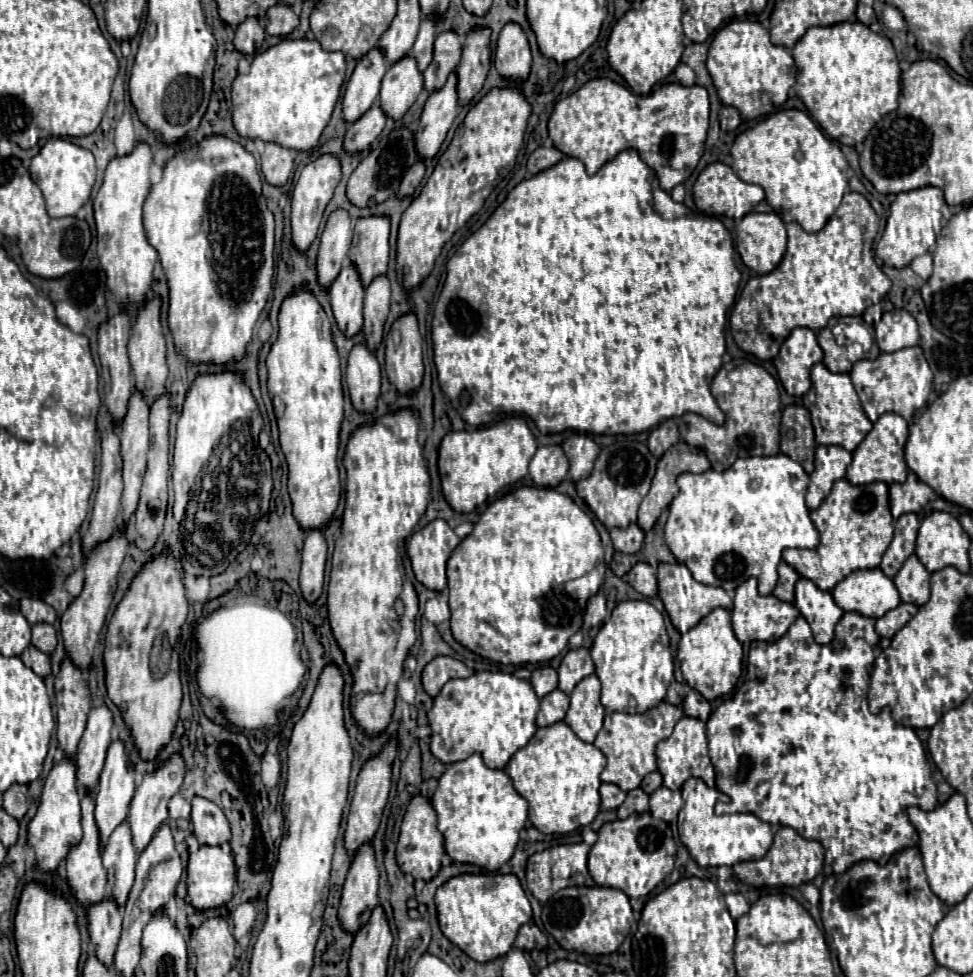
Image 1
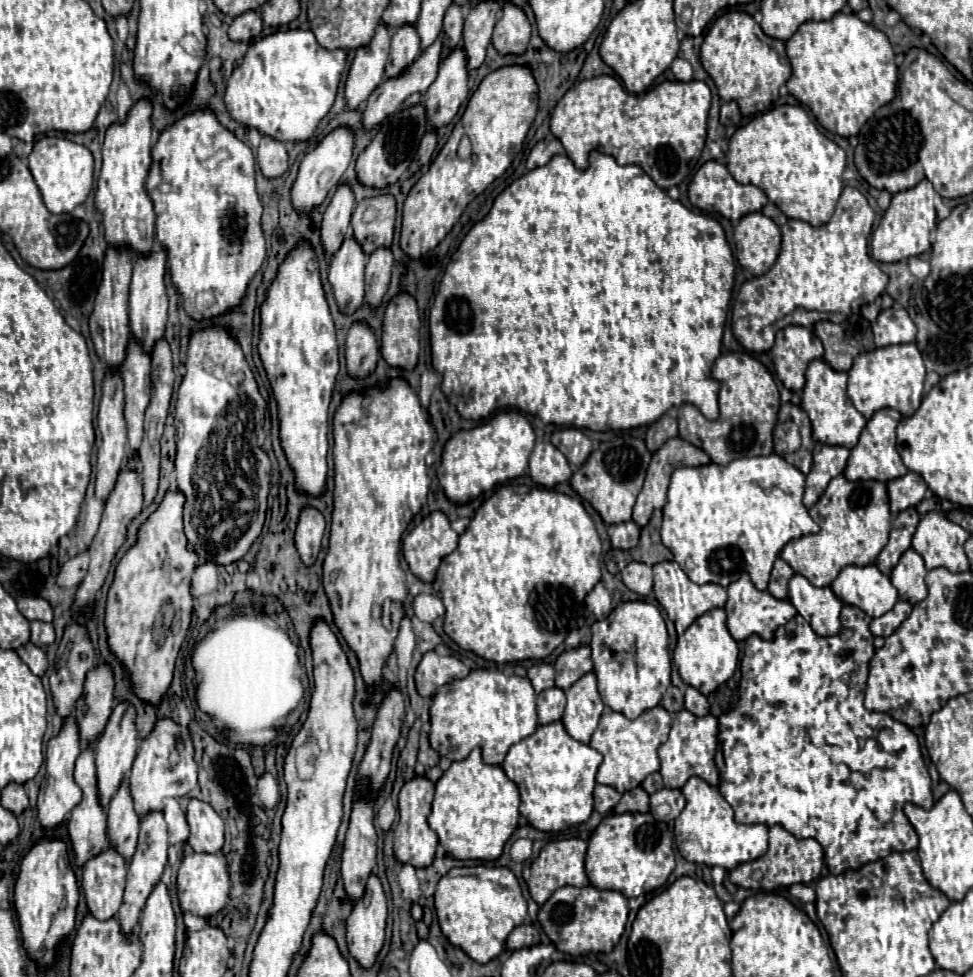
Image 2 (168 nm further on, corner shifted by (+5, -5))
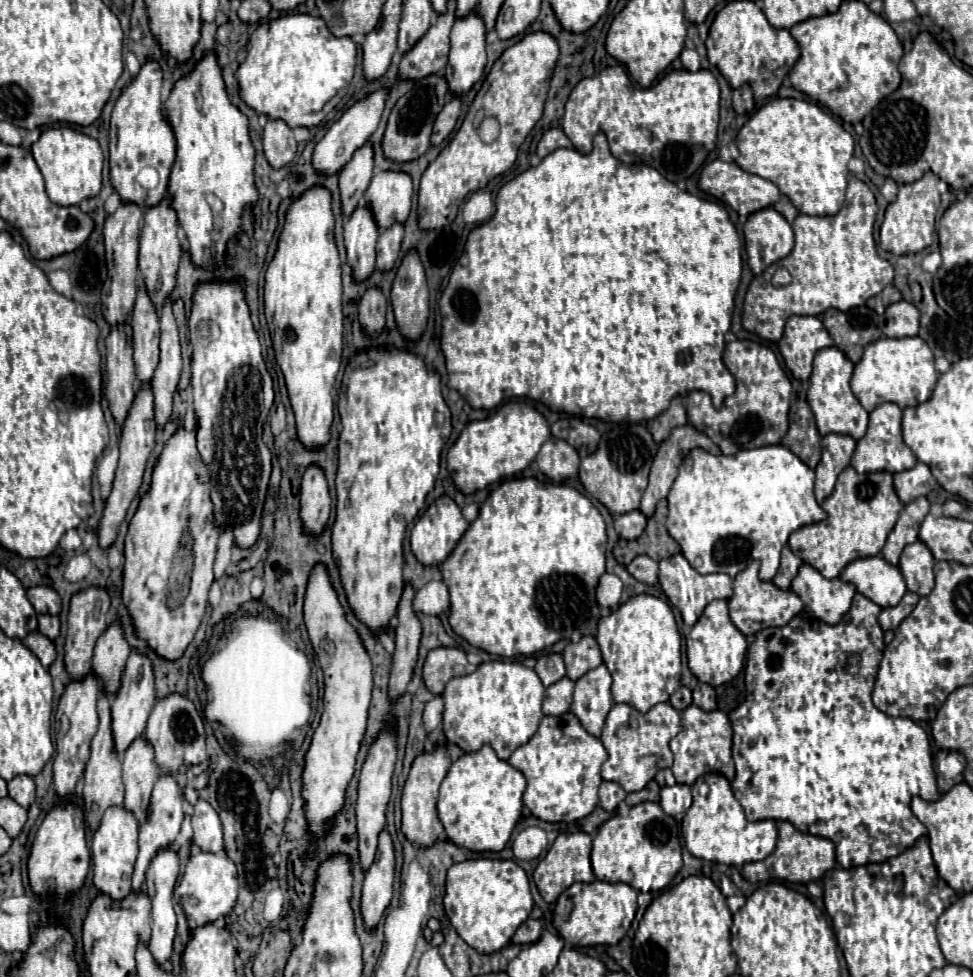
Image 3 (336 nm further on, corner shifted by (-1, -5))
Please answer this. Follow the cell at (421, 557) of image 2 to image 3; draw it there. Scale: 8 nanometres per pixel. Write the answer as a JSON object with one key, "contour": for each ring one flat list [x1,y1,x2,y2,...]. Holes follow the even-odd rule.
{"contour":[[448,496,438,498,416,522,416,526,412,528,412,552,416,556,416,560,424,566,440,566,450,552,456,548,458,540,462,538,462,534,466,532,468,522,462,518,460,508,456,506,454,500,450,500]]}

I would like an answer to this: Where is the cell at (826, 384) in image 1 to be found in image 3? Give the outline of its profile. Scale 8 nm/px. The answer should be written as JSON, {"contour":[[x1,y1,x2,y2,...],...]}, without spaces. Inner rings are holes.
{"contour":[[836,346,820,350,820,354,816,354,814,358,814,370,810,376,810,386,808,386,808,404,816,416,816,426,820,436,848,434,854,440,860,440,866,434,868,412,860,406,860,402,850,390,852,370,854,370,854,364]]}

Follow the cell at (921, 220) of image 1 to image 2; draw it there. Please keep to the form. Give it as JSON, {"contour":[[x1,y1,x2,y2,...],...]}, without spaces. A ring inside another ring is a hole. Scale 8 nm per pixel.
{"contour":[[922,180,914,188,894,194,888,210,884,212,878,228,872,234,870,246,874,260,900,262,904,258,920,256,930,250,930,232,937,225,936,198,942,197,932,188,930,180]]}

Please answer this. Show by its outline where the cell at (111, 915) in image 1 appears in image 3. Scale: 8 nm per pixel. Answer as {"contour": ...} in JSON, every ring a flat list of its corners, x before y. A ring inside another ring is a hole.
{"contour":[[108,808,102,816,102,824,92,838,92,868,94,868,94,886,100,894,106,894,110,900,124,900,132,888,132,872,138,856,138,822,124,808]]}

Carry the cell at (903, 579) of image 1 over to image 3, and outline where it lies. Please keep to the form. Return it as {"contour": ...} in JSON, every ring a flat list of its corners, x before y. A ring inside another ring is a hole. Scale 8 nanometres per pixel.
{"contour":[[914,542,908,544,900,556,900,572,906,580,906,586,910,592,918,594,918,596,928,596,934,588,934,556,928,550,928,546,924,546,924,542]]}

